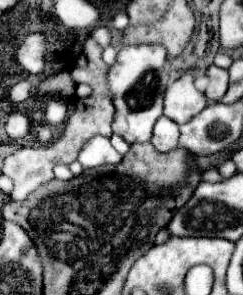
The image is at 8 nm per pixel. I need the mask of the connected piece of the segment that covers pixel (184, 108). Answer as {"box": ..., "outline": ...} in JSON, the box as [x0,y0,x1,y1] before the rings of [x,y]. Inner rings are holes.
{"box":[165,74,207,124],"outline":[[[183,74],[165,90],[165,116],[177,124],[189,122],[207,106],[207,98],[193,84],[191,74]]]}

